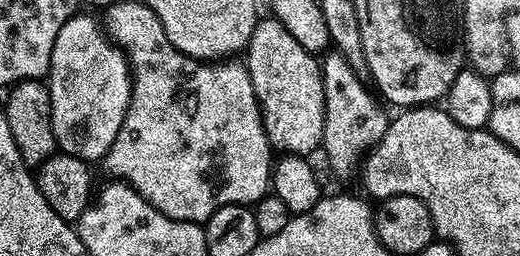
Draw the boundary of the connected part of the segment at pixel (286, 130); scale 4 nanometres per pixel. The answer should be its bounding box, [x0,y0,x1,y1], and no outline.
[247,16,325,155]

